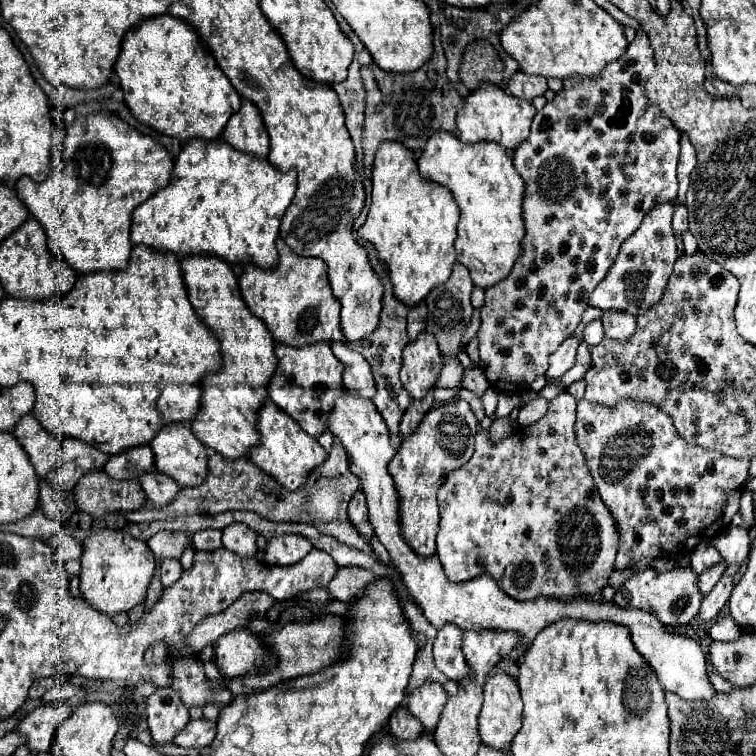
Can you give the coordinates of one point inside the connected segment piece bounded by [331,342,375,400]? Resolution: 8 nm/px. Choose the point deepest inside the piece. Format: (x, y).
(358, 378)

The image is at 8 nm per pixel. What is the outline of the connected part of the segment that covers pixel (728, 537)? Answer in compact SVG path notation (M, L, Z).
M729 526L729 530L713 538L713 546L719 550L727 566L736 564L740 567L746 560L749 553L748 531L742 527Z

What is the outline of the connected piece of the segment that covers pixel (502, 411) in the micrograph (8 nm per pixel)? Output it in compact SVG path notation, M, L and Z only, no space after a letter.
M501 394L495 416L509 416L511 410L517 408L517 406L521 406L521 404L523 404L523 400L521 400L519 394Z

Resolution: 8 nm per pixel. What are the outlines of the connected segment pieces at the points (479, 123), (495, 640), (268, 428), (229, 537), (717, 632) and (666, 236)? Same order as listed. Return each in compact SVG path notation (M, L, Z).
M481 84L475 92L471 92L465 98L465 108L457 116L459 140L463 140L465 144L469 144L469 142L475 144L475 142L483 142L483 140L499 142L499 146L513 152L519 146L519 142L523 142L529 136L533 116L535 116L535 108L529 100L511 96L495 84Z
M465 630L463 654L473 674L487 676L493 668L519 646L517 632L495 632L495 630Z
M267 400L259 410L257 428L261 434L261 446L251 450L249 460L287 490L301 488L307 482L307 476L327 458L323 446L313 436L307 436L307 432L303 432L299 424L295 424L295 420L291 420L291 416L287 416L281 408L275 408L271 400Z
M233 522L223 530L223 546L237 556L253 558L257 554L257 532L247 524Z
M723 614L719 616L711 628L709 628L709 636L713 640L721 640L721 642L733 642L741 636L741 628L739 624L735 624L735 620L731 620L729 614Z
M659 204L651 210L639 230L621 244L619 256L611 266L607 278L591 292L589 306L595 306L603 312L627 312L631 316L639 316L647 312L647 308L655 306L663 298L663 288L673 272L673 264L677 260L677 244L671 230L673 204Z

